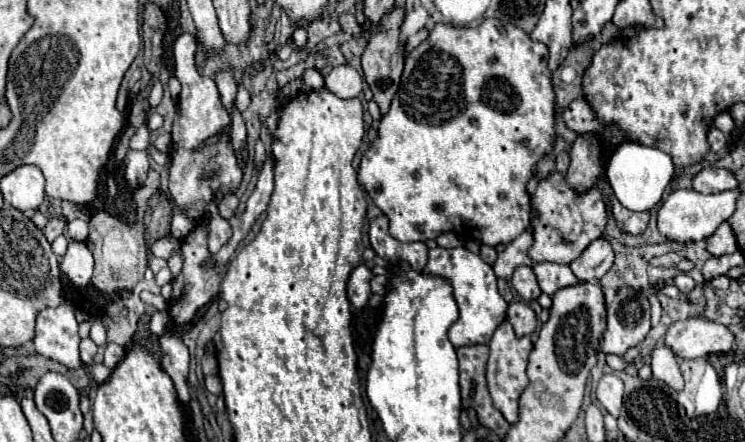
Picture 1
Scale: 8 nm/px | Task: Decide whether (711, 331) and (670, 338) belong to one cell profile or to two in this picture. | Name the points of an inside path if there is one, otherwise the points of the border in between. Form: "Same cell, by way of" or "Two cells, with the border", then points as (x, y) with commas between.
Same cell, by way of (685, 340)

